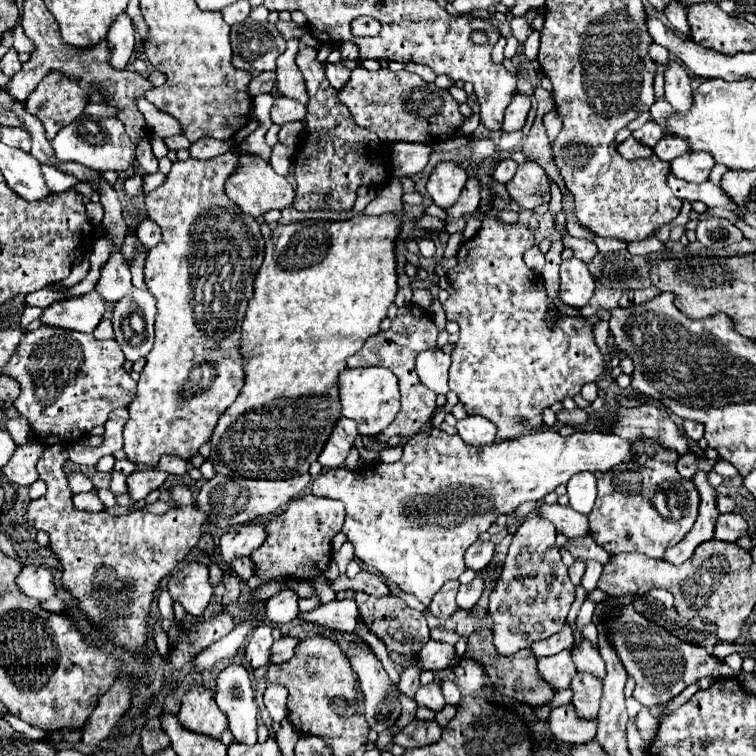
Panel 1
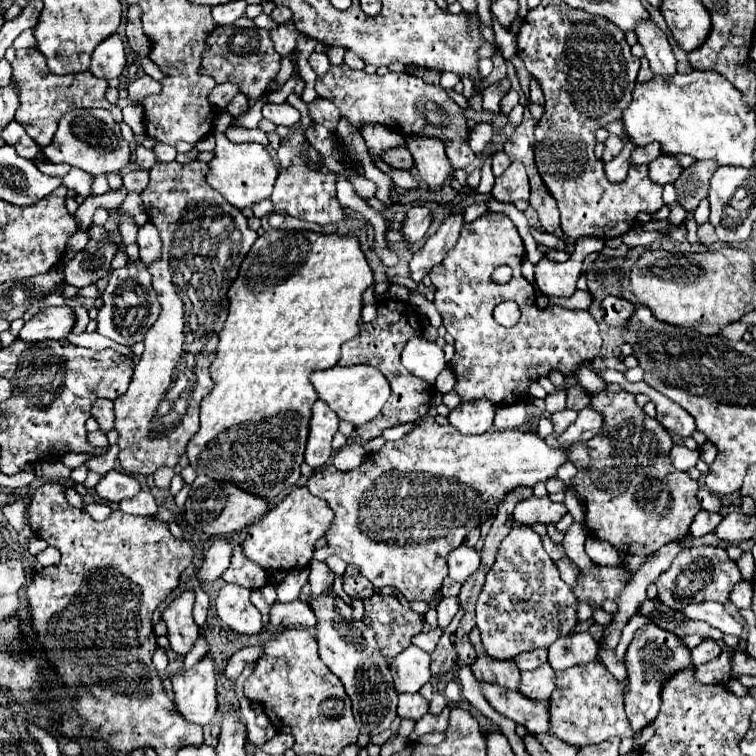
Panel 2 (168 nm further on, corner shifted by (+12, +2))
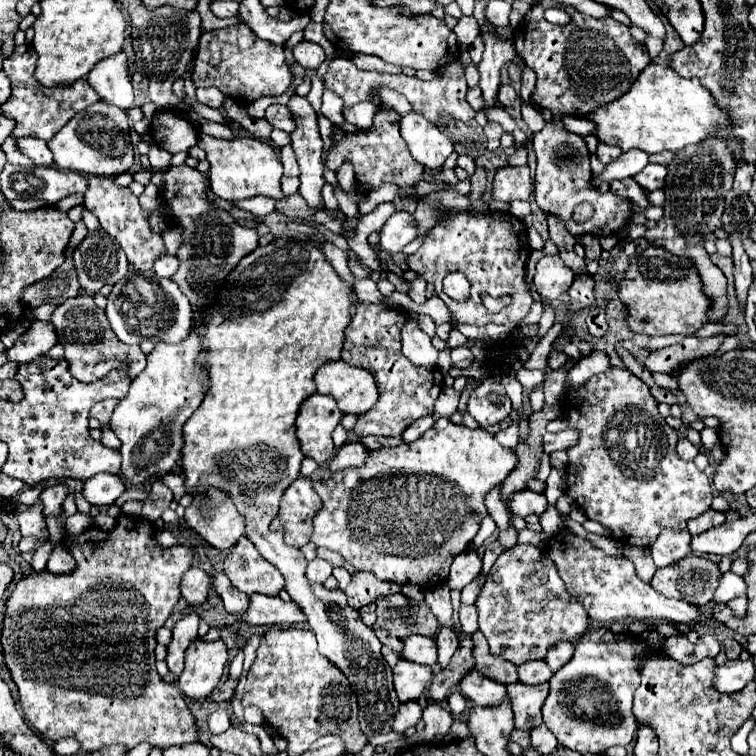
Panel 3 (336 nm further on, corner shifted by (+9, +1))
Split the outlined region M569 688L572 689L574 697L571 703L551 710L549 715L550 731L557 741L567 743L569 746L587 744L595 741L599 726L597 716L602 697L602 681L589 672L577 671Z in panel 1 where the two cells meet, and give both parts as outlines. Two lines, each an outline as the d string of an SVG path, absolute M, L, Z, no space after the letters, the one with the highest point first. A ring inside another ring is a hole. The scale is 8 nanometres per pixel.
M577 671L569 688L574 697L571 700L581 719L597 719L602 697L603 684L589 672Z
M572 703L554 708L549 715L552 735L569 746L595 741L598 726L597 719L581 719Z

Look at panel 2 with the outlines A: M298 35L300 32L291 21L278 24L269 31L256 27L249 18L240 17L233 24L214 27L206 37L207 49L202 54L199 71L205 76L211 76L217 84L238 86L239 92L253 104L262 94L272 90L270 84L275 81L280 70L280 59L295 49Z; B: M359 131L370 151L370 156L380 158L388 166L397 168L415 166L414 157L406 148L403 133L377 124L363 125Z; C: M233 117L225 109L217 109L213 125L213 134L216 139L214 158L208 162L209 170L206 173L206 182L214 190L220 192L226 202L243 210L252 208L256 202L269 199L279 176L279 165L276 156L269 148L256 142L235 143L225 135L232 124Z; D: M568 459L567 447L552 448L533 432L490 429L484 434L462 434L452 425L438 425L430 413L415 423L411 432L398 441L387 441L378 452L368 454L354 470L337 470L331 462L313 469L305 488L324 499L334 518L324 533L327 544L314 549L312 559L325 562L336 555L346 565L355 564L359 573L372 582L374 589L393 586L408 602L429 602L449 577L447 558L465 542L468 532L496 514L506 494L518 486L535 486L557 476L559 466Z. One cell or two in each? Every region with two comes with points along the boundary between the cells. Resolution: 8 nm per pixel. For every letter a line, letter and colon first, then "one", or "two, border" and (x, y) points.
A: two, border (269, 31), (269, 38), (280, 57)
B: two, border (404, 145), (395, 145), (385, 149), (379, 155), (380, 157)
C: one
D: one

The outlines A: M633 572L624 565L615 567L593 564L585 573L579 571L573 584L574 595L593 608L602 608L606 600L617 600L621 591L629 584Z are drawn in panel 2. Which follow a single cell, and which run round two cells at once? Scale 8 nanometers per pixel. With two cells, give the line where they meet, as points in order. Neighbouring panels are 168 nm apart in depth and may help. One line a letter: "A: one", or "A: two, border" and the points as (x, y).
A: one

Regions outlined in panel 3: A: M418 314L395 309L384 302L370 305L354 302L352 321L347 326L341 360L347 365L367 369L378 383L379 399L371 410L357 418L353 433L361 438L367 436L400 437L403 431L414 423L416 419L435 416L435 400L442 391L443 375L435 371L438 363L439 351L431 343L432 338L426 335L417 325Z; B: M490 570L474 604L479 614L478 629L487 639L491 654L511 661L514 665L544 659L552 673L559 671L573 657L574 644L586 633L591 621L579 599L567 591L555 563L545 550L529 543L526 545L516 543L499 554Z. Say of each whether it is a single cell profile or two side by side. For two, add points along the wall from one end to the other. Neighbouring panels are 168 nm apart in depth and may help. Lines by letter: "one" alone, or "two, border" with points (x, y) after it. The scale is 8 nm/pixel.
A: two, border (408, 313), (400, 330), (399, 342), (402, 354), (412, 364), (429, 367), (434, 370)
B: two, border (574, 643), (570, 640), (559, 641), (547, 651), (544, 658)

